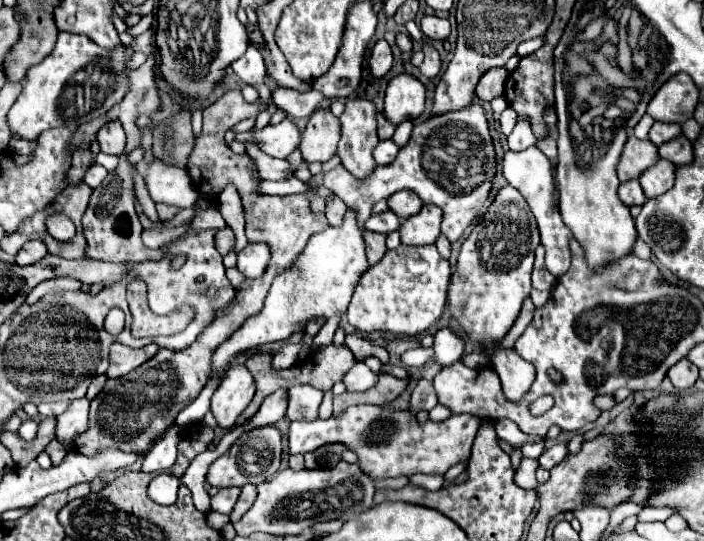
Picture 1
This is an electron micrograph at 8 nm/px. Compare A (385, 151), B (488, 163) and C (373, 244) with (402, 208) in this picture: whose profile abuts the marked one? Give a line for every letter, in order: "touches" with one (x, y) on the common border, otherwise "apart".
A: apart
B: touches (410, 190)
C: apart

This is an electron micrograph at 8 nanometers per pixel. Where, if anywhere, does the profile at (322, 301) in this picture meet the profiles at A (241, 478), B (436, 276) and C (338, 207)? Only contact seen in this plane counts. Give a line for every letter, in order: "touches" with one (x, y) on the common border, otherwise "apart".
A: apart
B: touches (358, 281)
C: touches (341, 220)

